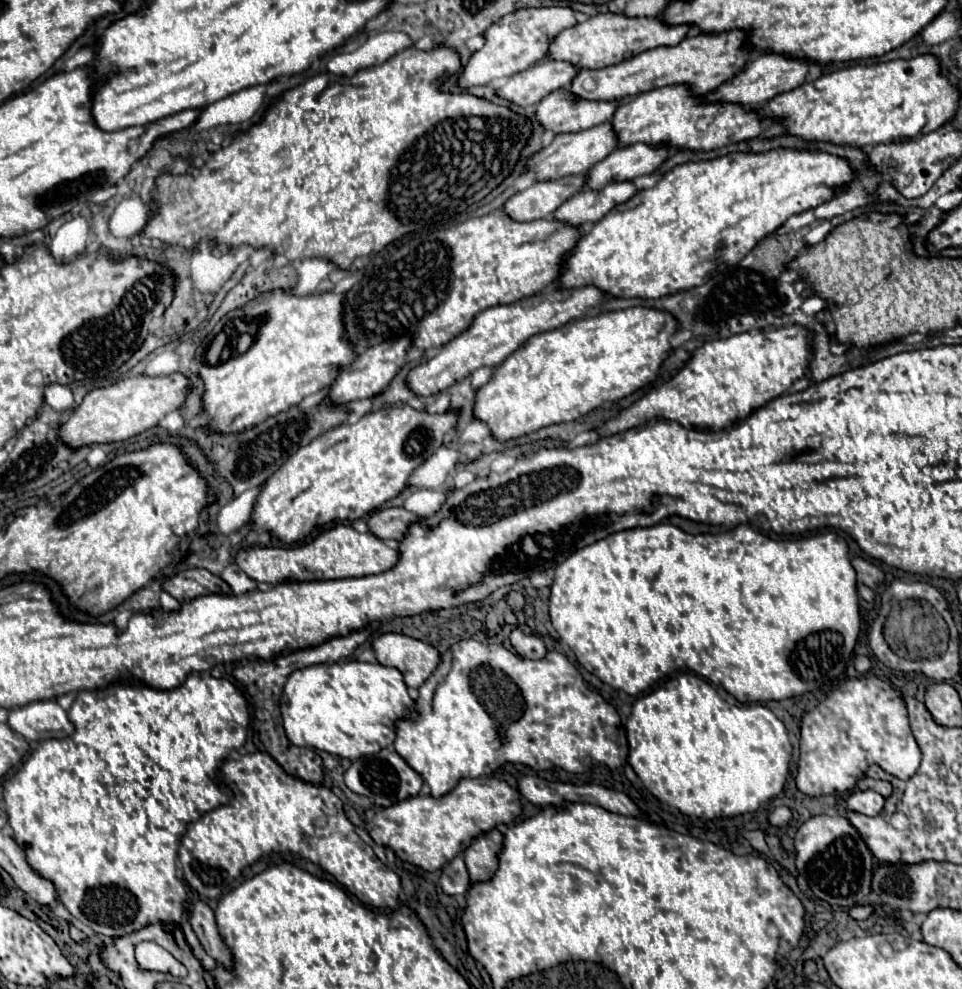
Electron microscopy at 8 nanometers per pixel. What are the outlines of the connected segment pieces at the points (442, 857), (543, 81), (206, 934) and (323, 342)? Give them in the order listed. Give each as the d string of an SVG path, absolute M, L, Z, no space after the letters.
M494 777L462 779L444 797L410 797L386 809L366 811L366 827L376 843L388 845L400 859L414 863L426 871L442 869L456 855L464 853L464 847L480 835L480 831L492 831L500 823L510 823L522 813L520 791L506 781Z
M542 59L542 61L536 61L532 67L512 75L508 83L496 89L496 95L518 107L536 105L552 91L566 87L576 73L578 69L566 61Z
M198 901L194 907L192 907L192 917L190 917L190 925L194 929L194 933L198 935L204 951L214 957L218 963L230 967L232 965L232 955L230 955L230 949L224 945L220 933L218 933L218 927L216 927L216 919L214 919L214 913L212 909Z
M276 289L270 293L262 293L244 307L226 313L200 341L192 361L192 371L196 371L204 383L202 413L208 417L206 427L212 433L222 435L242 433L260 425L272 415L288 411L304 397L328 387L332 379L336 379L338 371L354 359L352 345L346 343L342 337L342 299L344 295L332 291L296 297L288 291Z

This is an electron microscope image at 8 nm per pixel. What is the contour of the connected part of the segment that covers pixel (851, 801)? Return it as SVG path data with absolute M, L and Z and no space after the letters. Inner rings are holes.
M854 791L848 797L848 809L862 813L862 815L878 815L884 807L884 797L876 791Z

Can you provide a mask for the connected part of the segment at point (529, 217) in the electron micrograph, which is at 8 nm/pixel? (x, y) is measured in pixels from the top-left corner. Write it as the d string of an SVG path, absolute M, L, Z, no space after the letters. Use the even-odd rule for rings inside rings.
M584 175L562 177L556 181L536 181L524 191L514 193L502 211L514 221L534 221L550 217L566 199L584 187Z

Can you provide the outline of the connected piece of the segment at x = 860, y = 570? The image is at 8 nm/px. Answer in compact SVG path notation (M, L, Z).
M852 559L852 567L856 569L858 583L868 585L870 589L876 589L884 581L884 573L866 559Z

